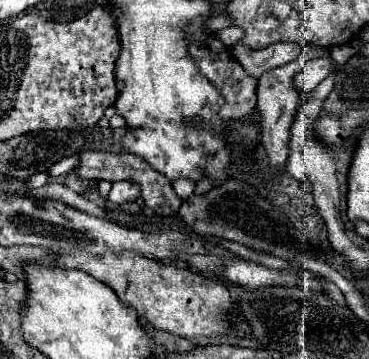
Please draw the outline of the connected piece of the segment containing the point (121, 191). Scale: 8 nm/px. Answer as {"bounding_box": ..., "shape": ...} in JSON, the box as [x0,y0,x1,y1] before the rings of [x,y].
{"bounding_box":[109,181,139,203],"shape":[[[115,181],[111,191],[109,191],[109,201],[113,203],[127,203],[127,201],[135,201],[139,197],[139,185],[135,181]]]}

